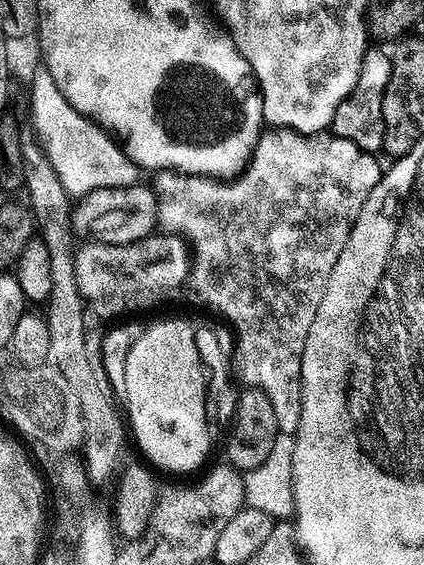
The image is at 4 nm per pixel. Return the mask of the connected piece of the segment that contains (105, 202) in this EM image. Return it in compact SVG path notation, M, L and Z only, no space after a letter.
M137 184L122 188L98 188L83 195L72 211L72 229L80 240L102 244L130 244L142 240L157 229L160 203L151 185Z

